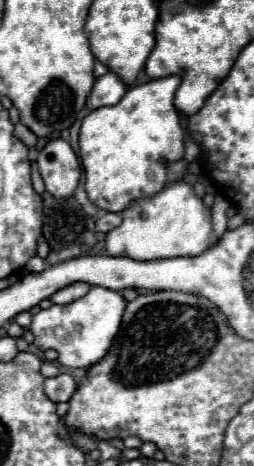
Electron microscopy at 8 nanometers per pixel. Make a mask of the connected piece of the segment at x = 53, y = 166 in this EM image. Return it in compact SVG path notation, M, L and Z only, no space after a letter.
M64 139L48 141L38 155L38 169L46 191L56 199L70 199L80 181L80 161Z

